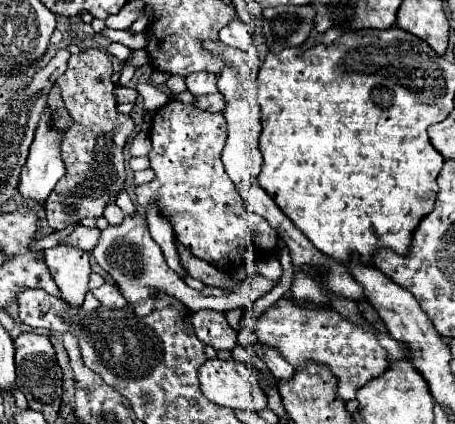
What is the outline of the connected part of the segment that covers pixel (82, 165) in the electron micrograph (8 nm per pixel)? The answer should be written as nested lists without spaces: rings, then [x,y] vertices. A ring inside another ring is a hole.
[[[84,49],[80,55],[72,55],[68,59],[66,73],[56,81],[72,117],[72,125],[64,131],[60,145],[66,175],[46,199],[46,217],[54,231],[62,231],[86,217],[102,217],[104,207],[114,203],[118,193],[124,189],[124,145],[134,129],[134,123],[130,115],[116,111],[114,83],[110,79],[112,71],[110,55],[104,49]]]

